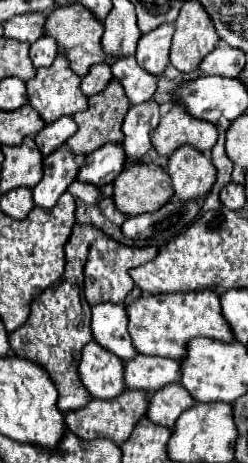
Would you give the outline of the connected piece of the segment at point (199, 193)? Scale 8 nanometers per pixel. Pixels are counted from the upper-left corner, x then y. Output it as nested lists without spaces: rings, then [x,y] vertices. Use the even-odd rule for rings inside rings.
[[[191,145],[179,147],[169,157],[167,173],[171,175],[175,195],[181,201],[205,199],[217,181],[217,169],[211,159]]]

